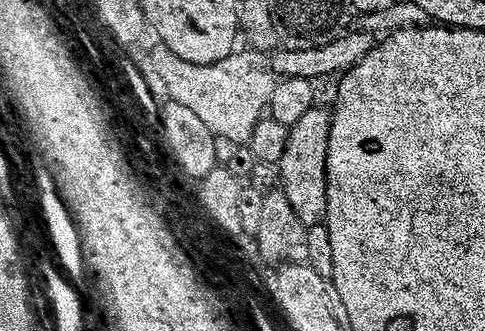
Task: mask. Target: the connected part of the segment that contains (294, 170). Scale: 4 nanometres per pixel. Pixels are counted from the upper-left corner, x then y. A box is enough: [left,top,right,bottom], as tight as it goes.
[278,107,332,230]

